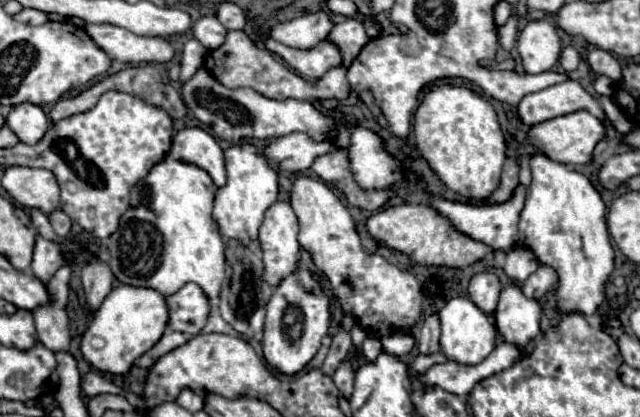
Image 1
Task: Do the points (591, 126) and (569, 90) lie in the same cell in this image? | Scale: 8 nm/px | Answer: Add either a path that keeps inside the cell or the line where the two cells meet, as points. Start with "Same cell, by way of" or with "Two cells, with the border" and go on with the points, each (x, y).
Two cells, with the border (530, 127), (535, 127), (537, 124), (551, 120), (551, 118), (571, 114), (571, 112), (576, 112), (577, 110), (587, 110), (593, 116), (605, 119)

